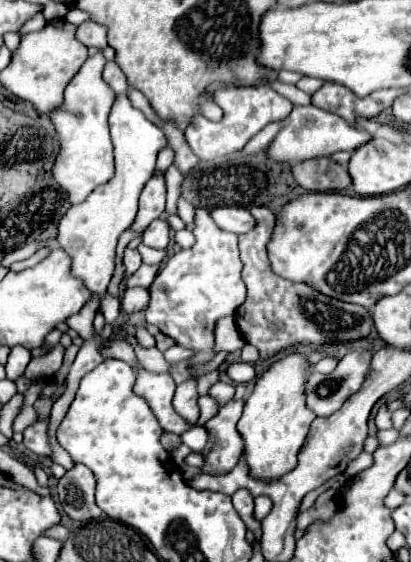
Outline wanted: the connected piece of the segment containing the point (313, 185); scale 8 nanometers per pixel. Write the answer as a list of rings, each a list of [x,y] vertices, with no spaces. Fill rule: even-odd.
[[[312,158],[292,166],[294,180],[310,192],[336,192],[350,184],[350,174],[344,166],[330,158]]]

